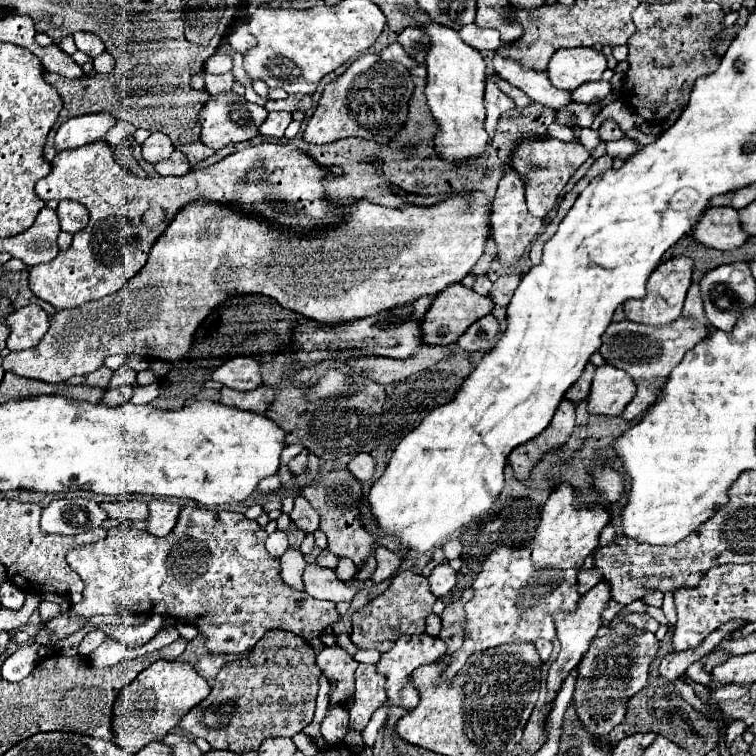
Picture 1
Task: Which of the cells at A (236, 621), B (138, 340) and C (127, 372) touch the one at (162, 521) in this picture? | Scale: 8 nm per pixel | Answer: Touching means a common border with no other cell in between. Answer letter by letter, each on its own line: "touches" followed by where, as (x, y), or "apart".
A: touches (169, 532)
B: apart
C: apart

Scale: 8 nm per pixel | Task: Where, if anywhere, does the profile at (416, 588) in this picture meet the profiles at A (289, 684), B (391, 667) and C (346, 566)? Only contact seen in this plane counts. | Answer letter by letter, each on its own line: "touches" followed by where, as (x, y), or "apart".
A: apart
B: touches (400, 637)
C: apart

